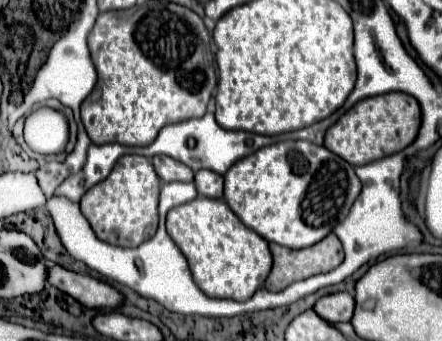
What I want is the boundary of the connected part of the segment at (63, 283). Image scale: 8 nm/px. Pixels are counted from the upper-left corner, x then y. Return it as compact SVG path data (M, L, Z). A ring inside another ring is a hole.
M59 265L49 267L47 283L57 287L59 291L75 297L85 307L117 307L121 303L121 293L89 275L67 271Z

